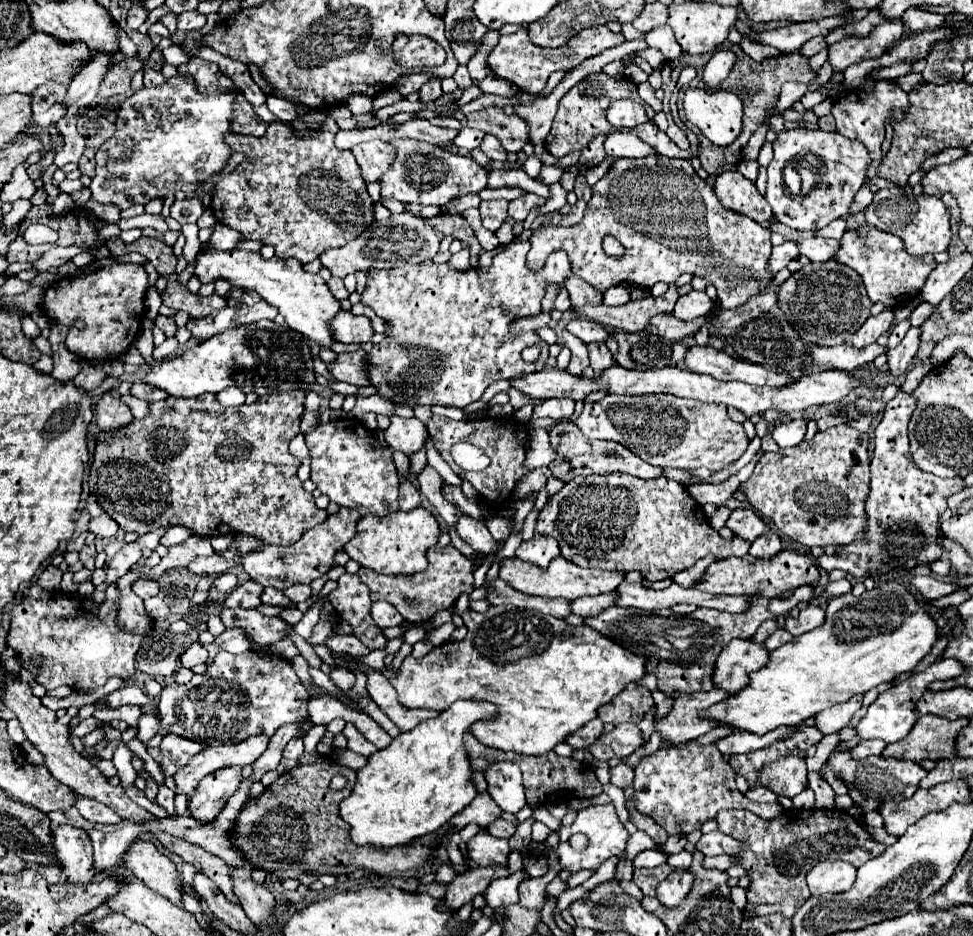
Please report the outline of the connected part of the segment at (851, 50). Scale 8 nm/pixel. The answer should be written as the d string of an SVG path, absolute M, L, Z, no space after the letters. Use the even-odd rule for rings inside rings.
M899 20L883 22L865 38L845 38L835 42L829 48L827 62L831 64L833 72L845 72L855 62L877 58L889 46L899 42L901 36L903 36L903 24Z

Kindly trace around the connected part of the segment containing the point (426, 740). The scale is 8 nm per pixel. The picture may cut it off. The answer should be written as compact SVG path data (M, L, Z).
M459 700L437 718L423 720L413 730L399 734L387 748L377 750L367 758L367 764L357 770L357 782L353 792L339 802L339 816L349 824L349 836L357 846L381 846L393 848L413 842L429 832L445 826L455 814L459 814L471 800L477 796L477 790L471 782L471 766L467 760L467 750L463 748L463 734L469 732L471 724L477 720L493 718L495 706L491 702Z

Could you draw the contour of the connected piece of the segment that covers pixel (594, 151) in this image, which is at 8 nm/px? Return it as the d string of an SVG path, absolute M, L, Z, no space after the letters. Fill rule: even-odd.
M599 134L595 140L591 140L591 144L587 144L587 148L581 152L579 164L583 164L585 168L599 166L607 158L607 154L603 150L603 142L605 142L605 136L603 134Z

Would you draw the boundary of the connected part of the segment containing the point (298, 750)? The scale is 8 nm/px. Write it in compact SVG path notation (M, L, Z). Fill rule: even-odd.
M293 738L283 750L283 758L291 758L291 760L297 760L301 754L303 754L303 738Z

